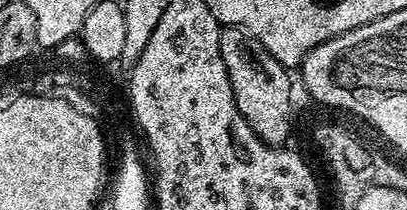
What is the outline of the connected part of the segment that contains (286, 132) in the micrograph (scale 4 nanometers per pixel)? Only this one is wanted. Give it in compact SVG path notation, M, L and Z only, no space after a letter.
M223 26L219 31L221 60L229 72L233 100L249 128L269 146L282 147L291 134L291 78L288 67L278 62L247 30Z

